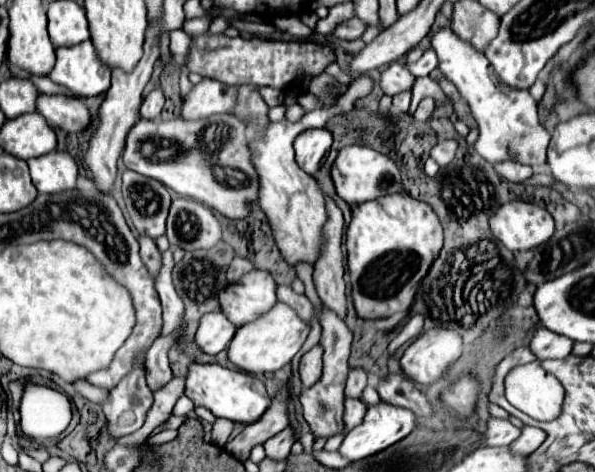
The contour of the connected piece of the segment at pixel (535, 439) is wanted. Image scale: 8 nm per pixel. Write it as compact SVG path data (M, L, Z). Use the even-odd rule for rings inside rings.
M524 426L522 428L522 434L508 446L514 454L522 454L522 456L528 456L530 452L534 452L542 442L546 440L546 432L538 430L538 428L532 428L532 426Z

